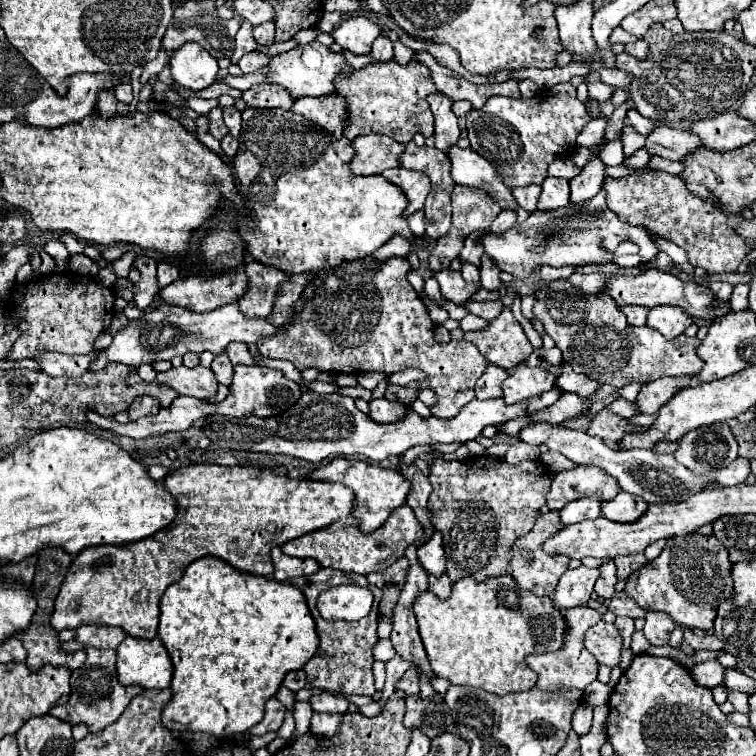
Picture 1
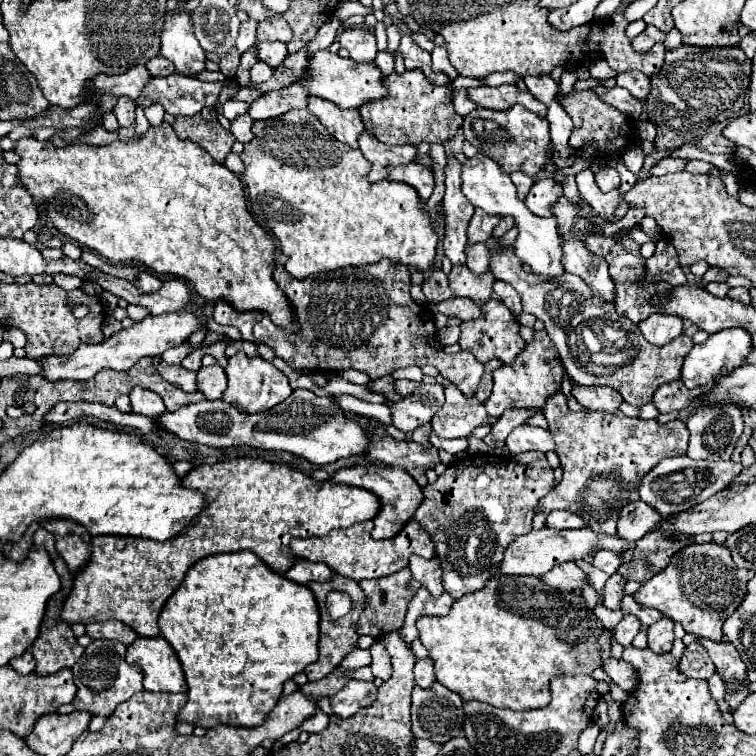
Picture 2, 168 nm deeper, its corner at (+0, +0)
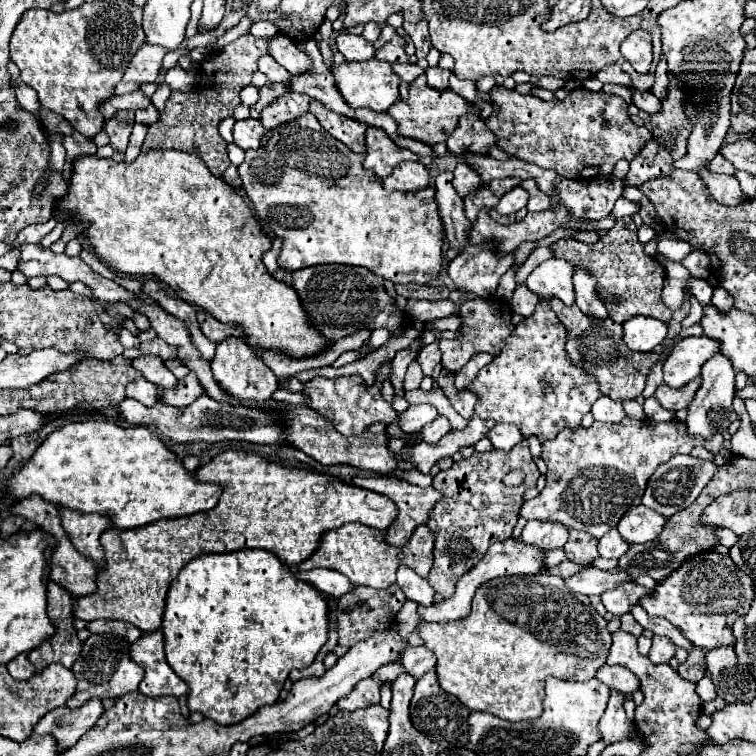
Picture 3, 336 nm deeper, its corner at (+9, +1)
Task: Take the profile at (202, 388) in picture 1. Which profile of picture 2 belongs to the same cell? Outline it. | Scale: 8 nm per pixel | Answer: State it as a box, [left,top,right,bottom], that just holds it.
[157,361,197,391]

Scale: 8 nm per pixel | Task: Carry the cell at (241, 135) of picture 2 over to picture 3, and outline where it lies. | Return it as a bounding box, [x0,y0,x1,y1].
[234,118,264,150]

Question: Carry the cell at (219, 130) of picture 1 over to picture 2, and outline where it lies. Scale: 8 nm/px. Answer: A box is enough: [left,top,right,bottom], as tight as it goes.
[173,113,235,163]

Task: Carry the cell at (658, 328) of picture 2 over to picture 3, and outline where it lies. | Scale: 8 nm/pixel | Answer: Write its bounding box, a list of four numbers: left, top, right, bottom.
[624,316,668,352]

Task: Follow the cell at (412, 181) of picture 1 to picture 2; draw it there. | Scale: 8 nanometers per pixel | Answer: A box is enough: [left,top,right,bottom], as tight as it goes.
[387,161,435,201]

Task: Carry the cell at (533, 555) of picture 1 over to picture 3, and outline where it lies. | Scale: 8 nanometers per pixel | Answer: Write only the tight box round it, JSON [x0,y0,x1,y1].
[564,568,632,596]

